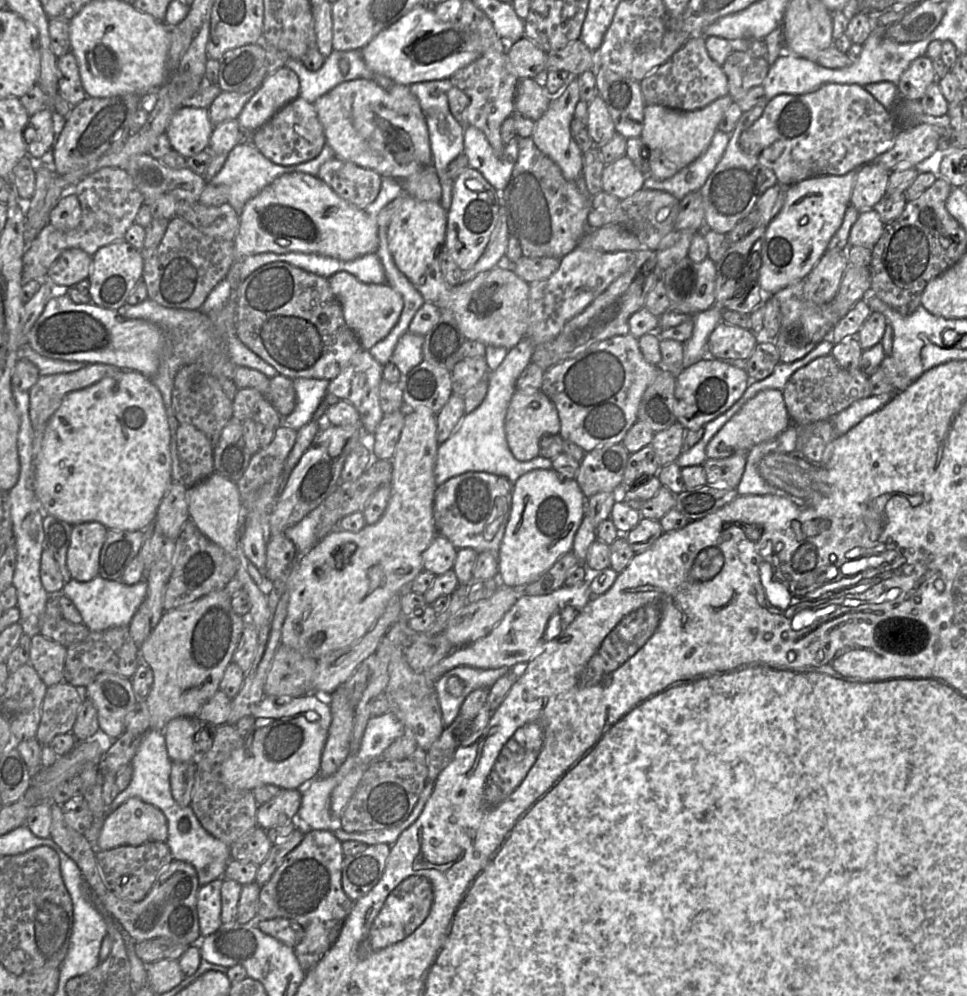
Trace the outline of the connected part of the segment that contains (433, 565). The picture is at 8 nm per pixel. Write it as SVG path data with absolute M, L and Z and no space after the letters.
M437 534L422 554L423 570L435 576L453 569L457 549L444 536Z

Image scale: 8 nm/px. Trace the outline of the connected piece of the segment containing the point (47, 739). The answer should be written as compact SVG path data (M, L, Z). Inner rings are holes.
M65 680L47 687L36 734L42 746L49 744L59 734L72 732L83 699L82 689Z

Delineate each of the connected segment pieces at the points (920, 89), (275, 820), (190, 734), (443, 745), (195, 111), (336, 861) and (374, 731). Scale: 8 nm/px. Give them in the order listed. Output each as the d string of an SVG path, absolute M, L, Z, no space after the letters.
M927 55L916 58L896 84L899 98L920 100L927 89L938 81L933 61Z
M281 789L269 802L259 805L256 813L257 826L269 830L272 827L293 822L301 805L302 792L297 789Z
M177 717L168 722L164 736L167 752L172 762L193 761L198 756L194 736L198 721L190 717Z
M488 705L476 715L458 715L427 751L427 781L435 782L458 748L473 744L484 732L492 712Z
M184 106L173 115L165 134L172 149L189 158L209 150L214 127L208 109Z
M307 830L301 843L288 853L270 880L261 887L256 920L284 918L294 921L303 929L303 937L294 947L294 953L304 972L312 969L337 940L342 926L352 911L354 902L342 888L342 842L326 830Z
M390 711L371 717L367 723L359 751L358 763L370 765L382 758L383 752L403 733L403 725Z

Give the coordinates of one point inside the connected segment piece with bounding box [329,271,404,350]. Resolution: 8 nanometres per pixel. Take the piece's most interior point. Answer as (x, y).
(371, 311)

